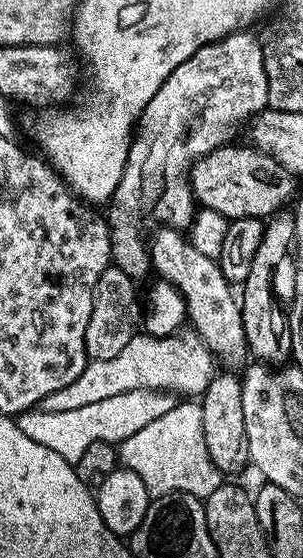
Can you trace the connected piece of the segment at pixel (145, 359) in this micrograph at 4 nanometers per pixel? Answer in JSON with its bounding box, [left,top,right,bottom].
[39,329,214,413]

